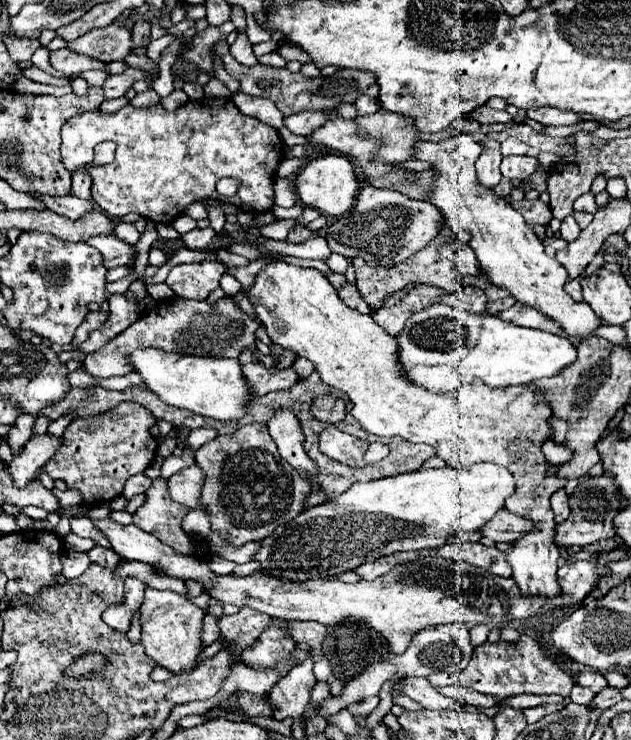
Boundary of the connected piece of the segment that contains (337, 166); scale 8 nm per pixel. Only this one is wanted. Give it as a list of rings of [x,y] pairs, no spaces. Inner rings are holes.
[[[324,154],[324,156],[310,160],[304,168],[298,170],[294,182],[296,182],[296,192],[298,192],[300,202],[304,202],[310,208],[320,210],[326,216],[346,214],[354,206],[358,190],[360,190],[360,180],[350,160],[344,156],[336,156],[336,154]]]

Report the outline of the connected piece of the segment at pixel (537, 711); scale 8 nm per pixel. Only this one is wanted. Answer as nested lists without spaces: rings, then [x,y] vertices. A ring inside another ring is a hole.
[[[540,704],[540,706],[534,706],[534,708],[526,708],[524,716],[526,716],[528,722],[538,722],[542,716],[546,716],[550,712],[556,712],[560,708],[562,708],[562,704]]]

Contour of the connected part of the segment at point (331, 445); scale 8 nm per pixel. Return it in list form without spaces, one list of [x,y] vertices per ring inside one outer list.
[[[336,426],[326,428],[320,434],[320,450],[330,456],[330,458],[358,458],[358,468],[366,466],[364,460],[364,452],[368,448],[366,440],[360,440],[356,436],[350,436],[342,430],[338,430]]]

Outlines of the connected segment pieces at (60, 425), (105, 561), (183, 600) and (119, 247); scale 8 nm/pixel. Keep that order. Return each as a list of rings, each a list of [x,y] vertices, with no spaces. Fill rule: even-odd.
[[[62,414],[58,420],[54,420],[50,426],[48,426],[48,430],[50,430],[50,434],[54,434],[54,436],[62,436],[62,432],[66,430],[66,426],[72,422],[72,414]]]
[[[102,546],[92,548],[92,550],[88,552],[88,556],[90,556],[90,560],[92,560],[94,564],[102,564],[104,568],[116,568],[118,562],[120,562],[120,560],[112,560],[112,550],[102,548]]]
[[[148,588],[144,592],[144,602],[140,608],[142,622],[142,644],[146,656],[150,656],[158,666],[170,670],[172,674],[186,674],[198,666],[198,656],[204,650],[202,644],[202,618],[204,610],[192,604],[186,596],[170,590]]]
[[[94,236],[86,244],[98,248],[102,252],[106,268],[128,264],[138,256],[136,246],[130,246],[130,244],[122,242],[122,240],[118,240],[116,236]]]

